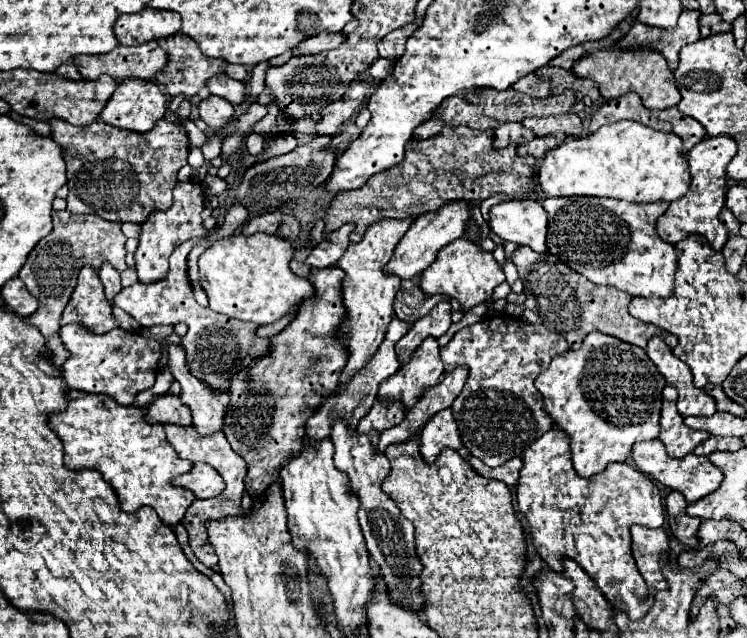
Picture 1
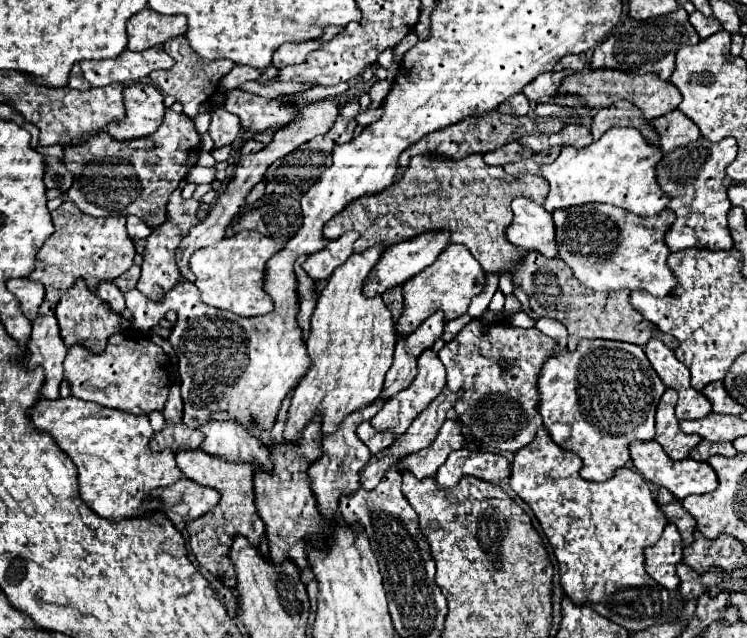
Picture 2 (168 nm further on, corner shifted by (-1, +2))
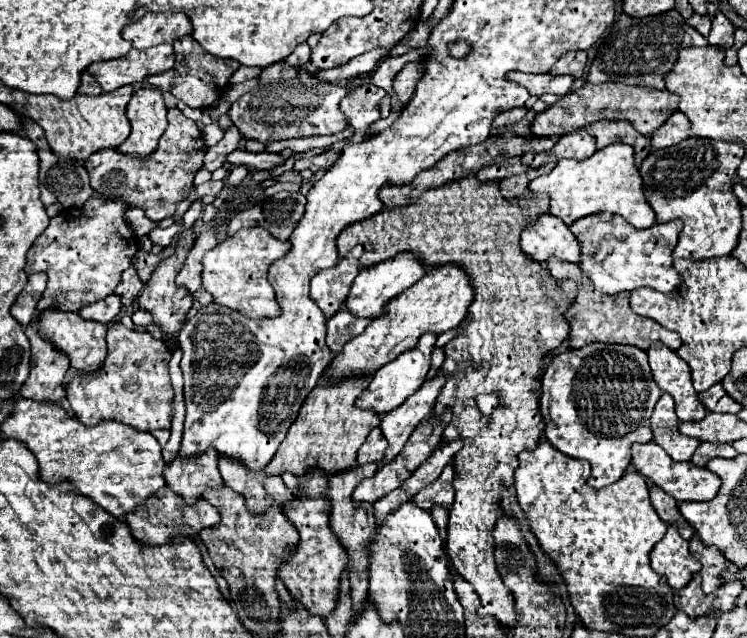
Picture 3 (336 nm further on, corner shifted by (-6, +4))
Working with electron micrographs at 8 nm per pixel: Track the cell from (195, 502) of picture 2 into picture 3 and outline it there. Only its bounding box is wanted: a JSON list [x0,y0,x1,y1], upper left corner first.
[122,489,220,545]

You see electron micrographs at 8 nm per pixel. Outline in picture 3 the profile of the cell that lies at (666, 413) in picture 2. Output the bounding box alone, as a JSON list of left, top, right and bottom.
[650,393,700,461]

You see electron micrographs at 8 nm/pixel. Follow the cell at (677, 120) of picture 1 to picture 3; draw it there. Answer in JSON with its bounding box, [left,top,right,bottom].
[650,111,690,149]

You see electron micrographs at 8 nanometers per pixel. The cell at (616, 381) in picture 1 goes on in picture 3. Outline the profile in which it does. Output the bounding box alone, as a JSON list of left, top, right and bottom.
[540,343,662,489]

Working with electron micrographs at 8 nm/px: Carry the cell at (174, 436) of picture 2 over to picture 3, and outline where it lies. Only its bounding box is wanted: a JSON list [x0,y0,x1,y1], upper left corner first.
[164,449,224,505]

